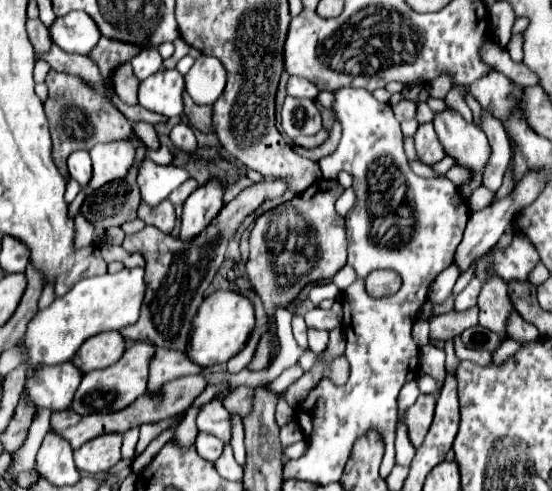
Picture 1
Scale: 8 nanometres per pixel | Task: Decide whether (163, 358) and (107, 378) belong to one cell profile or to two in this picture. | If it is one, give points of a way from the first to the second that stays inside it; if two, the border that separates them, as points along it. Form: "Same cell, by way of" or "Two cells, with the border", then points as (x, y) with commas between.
Two cells, with the border (147, 390), (150, 361), (154, 356), (155, 346)

